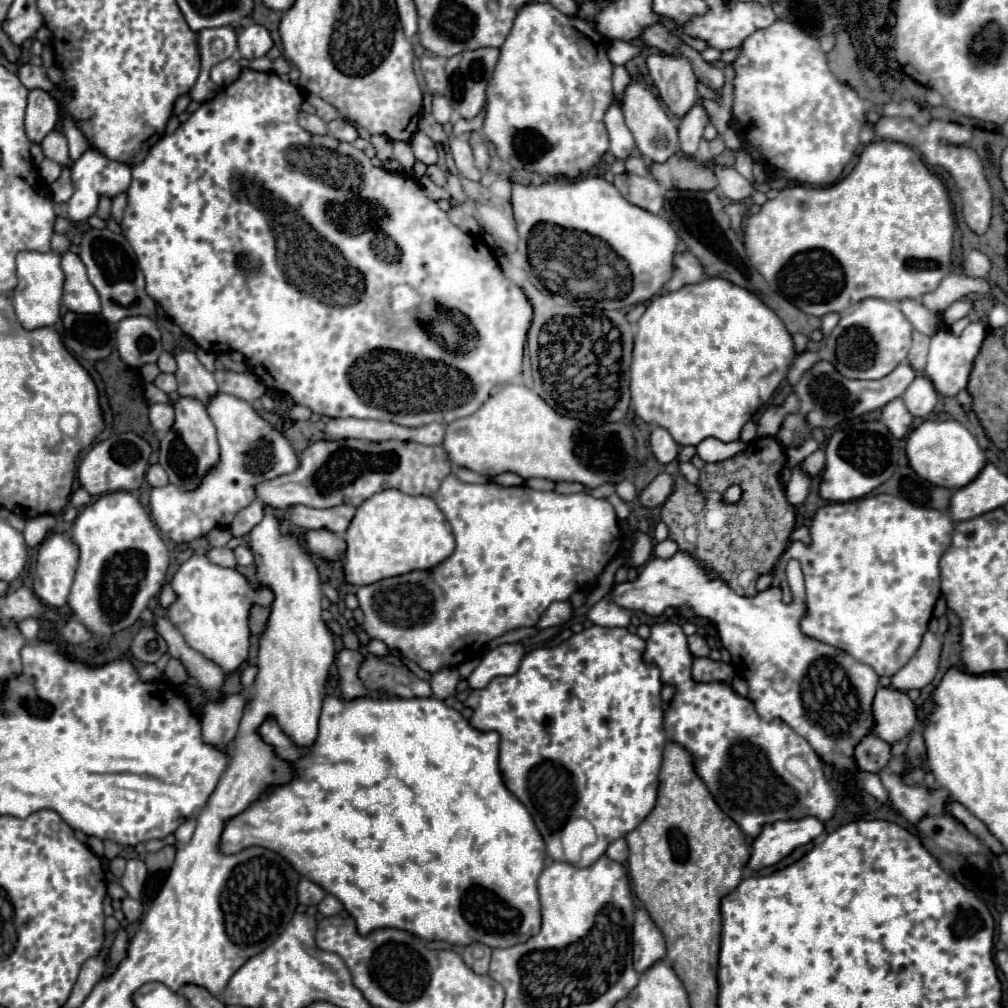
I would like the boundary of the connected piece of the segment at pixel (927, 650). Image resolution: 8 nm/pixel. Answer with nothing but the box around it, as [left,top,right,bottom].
[892,632,942,692]

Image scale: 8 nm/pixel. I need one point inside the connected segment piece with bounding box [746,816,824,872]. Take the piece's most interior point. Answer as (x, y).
(779, 839)

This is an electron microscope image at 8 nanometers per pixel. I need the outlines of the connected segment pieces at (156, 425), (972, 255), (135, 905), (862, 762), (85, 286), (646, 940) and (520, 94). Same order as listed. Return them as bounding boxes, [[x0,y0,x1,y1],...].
[[150,404,174,434],[964,250,990,278],[122,898,142,922],[854,734,890,772],[61,251,100,314],[634,908,666,972],[482,2,612,182]]

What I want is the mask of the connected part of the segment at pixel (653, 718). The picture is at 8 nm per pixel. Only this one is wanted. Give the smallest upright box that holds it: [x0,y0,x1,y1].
[464,624,666,866]

